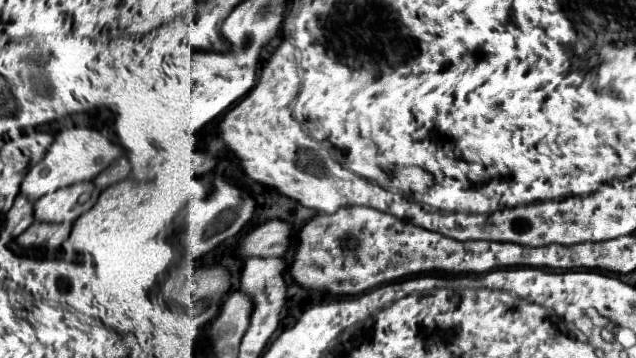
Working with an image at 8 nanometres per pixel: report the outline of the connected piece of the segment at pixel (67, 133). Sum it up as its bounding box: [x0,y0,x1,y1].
[21,126,123,200]

